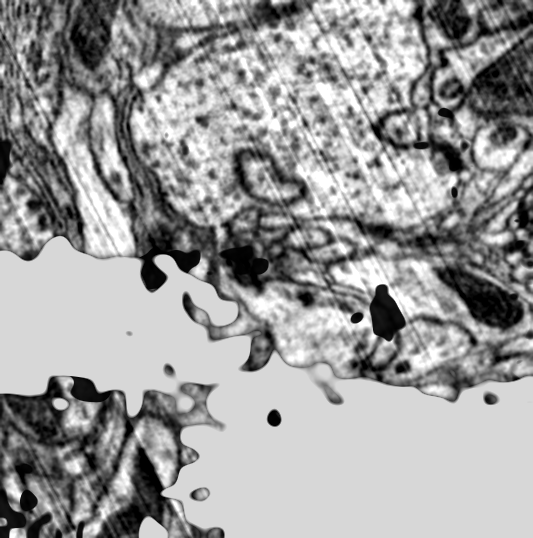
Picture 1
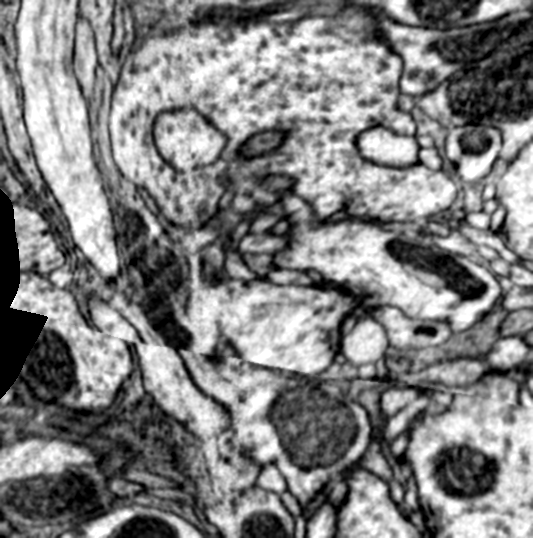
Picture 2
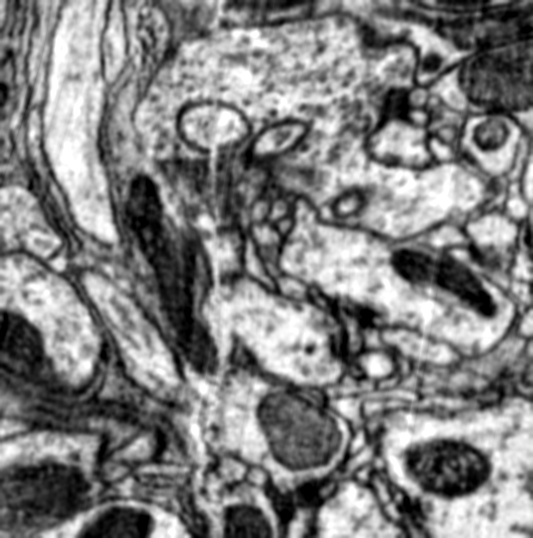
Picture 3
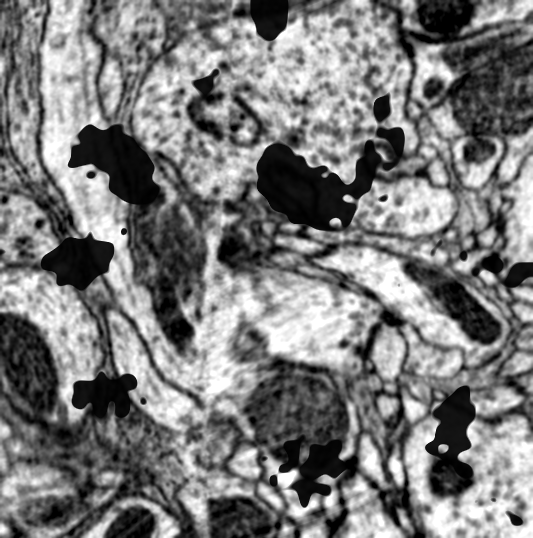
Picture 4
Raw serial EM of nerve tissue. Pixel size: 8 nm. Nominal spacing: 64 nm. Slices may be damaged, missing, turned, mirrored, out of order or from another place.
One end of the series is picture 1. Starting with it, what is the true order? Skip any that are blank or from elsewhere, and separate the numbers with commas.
1, 4, 2, 3

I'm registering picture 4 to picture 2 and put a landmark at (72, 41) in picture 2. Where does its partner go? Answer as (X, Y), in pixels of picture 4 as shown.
(98, 55)

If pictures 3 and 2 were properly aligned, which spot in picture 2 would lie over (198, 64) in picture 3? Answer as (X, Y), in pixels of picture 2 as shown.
(169, 62)

